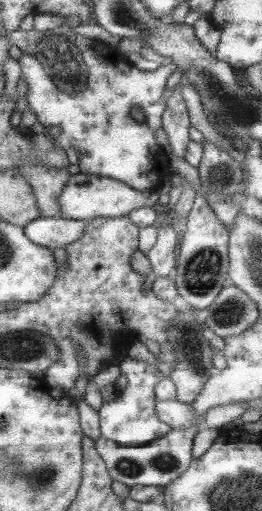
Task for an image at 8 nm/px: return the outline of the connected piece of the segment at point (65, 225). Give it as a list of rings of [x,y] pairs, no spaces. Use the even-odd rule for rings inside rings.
[[[66,216],[40,217],[26,226],[26,233],[37,244],[57,251],[81,240],[86,235],[88,226],[84,219],[71,219]]]

